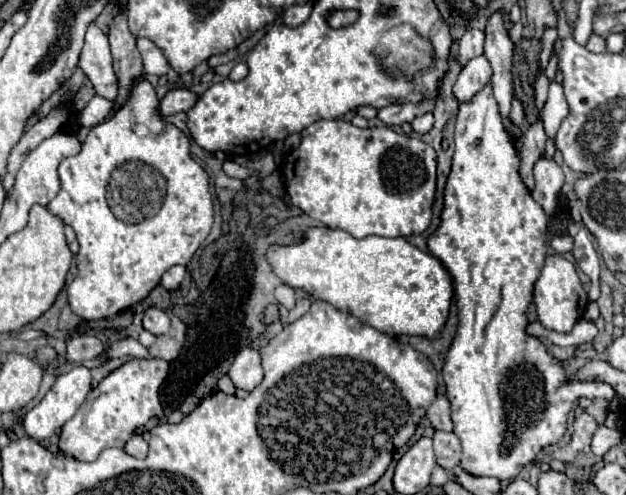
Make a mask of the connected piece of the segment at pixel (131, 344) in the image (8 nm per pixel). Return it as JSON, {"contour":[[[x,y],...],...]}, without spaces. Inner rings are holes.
{"contour":[[[122,338],[118,342],[110,344],[110,358],[114,356],[134,356],[134,358],[144,358],[150,360],[150,352],[134,338]]]}

